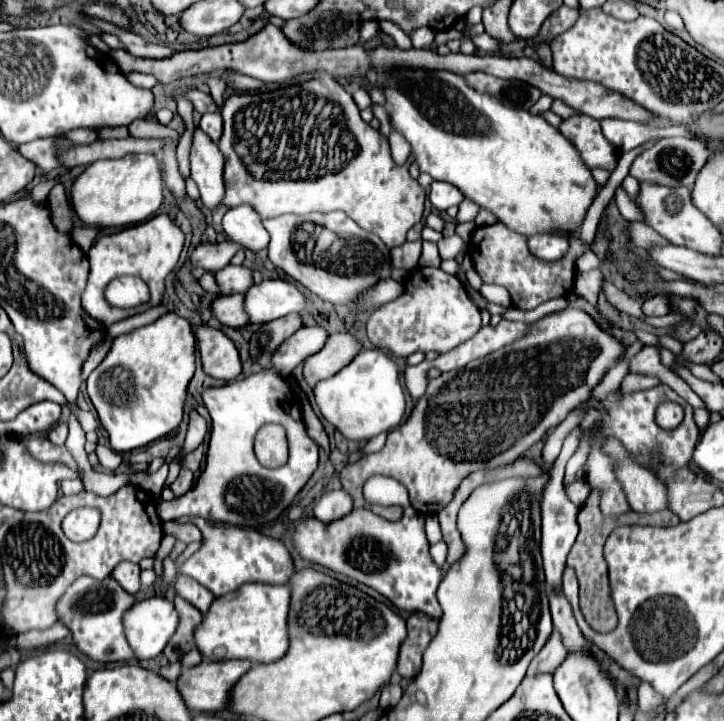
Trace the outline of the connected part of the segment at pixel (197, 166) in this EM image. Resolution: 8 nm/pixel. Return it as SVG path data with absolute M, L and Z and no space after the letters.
M200 128L194 132L190 152L192 180L200 190L200 202L208 210L216 210L224 198L224 158L216 146Z

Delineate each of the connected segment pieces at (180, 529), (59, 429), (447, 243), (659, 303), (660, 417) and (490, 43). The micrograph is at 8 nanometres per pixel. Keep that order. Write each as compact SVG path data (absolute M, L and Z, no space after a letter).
M170 524L170 532L172 532L178 540L182 540L182 542L186 542L186 544L190 544L190 542L200 542L200 540L202 540L202 532L200 532L196 526L192 526L192 524L184 524L184 526Z
M64 422L56 424L56 426L54 426L54 428L48 432L50 442L54 442L54 444L58 444L58 446L62 446L62 444L64 444L66 436L68 436L68 428L66 428L66 424L64 424Z
M450 236L450 238L442 238L438 242L438 250L440 250L440 258L442 260L452 260L456 258L460 252L466 250L466 242L460 236Z
M654 296L644 302L644 314L646 316L664 316L670 310L670 298L668 296Z
M662 402L656 410L656 424L664 430L674 430L682 424L682 418L684 418L684 410L676 404L676 402Z
M486 32L476 34L476 36L472 38L472 42L476 44L476 48L480 48L480 50L484 50L484 52L498 52L498 48L496 48L496 40L494 40L492 36L488 36Z

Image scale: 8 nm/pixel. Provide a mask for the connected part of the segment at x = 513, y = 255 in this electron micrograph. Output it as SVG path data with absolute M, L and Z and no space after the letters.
M496 222L492 226L480 226L476 232L472 232L470 242L468 242L468 252L474 262L474 270L480 274L482 284L496 284L504 286L510 292L512 306L518 310L534 310L536 306L552 300L566 296L568 290L574 284L576 276L576 258L580 258L584 252L588 252L592 246L586 244L580 236L568 236L570 240L570 250L562 260L556 262L542 262L534 258L528 252L528 238L524 234L516 234L508 230L508 226L502 226L502 222Z

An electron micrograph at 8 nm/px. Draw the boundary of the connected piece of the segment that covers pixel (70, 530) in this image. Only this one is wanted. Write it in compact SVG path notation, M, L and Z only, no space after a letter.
M76 508L62 520L62 530L72 542L90 540L100 524L100 512L94 508Z

